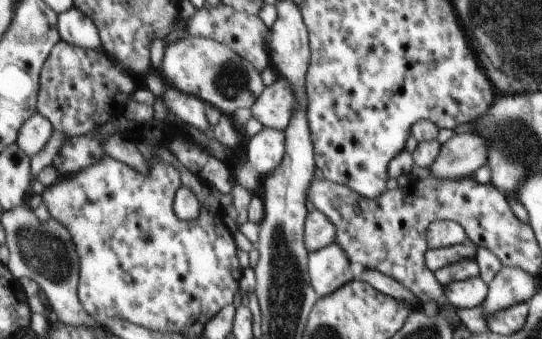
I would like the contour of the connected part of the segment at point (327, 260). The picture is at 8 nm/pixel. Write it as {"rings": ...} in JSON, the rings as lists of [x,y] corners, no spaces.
{"rings":[[[339,244],[309,252],[309,279],[319,298],[332,294],[357,276],[357,269]]]}

